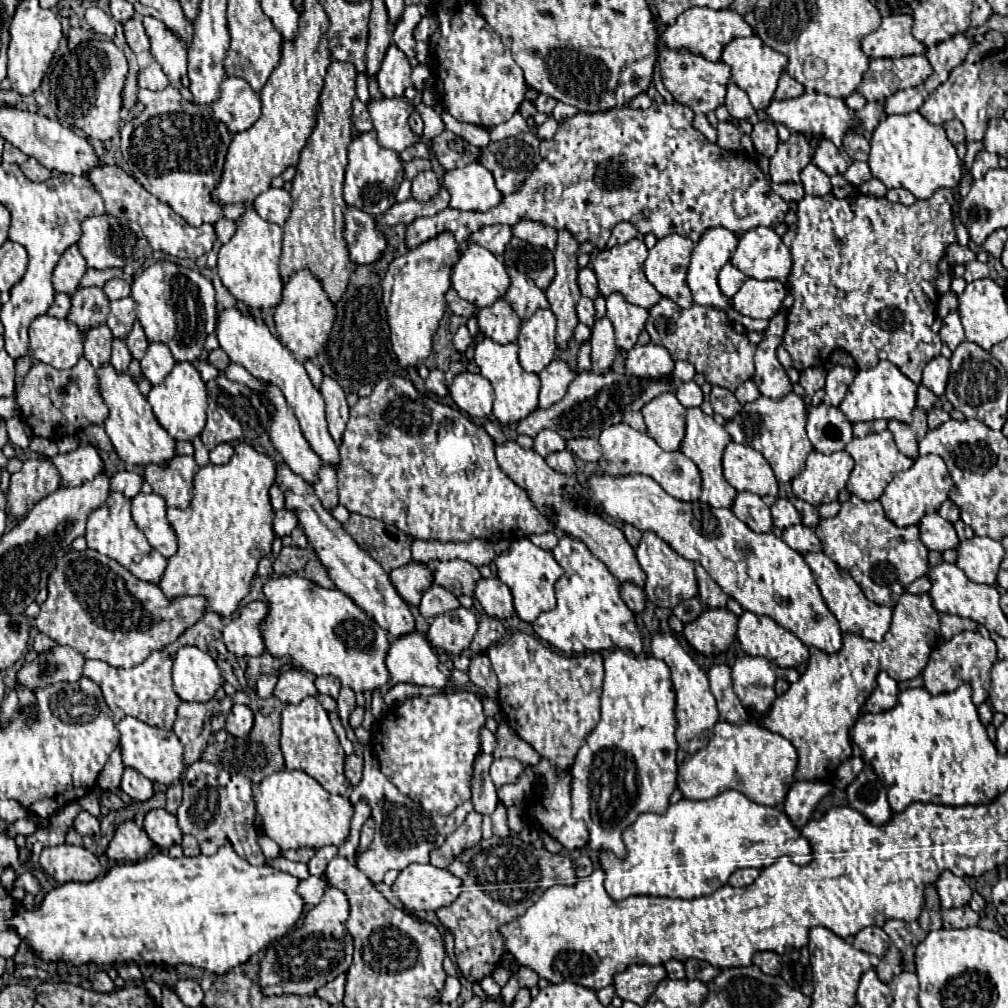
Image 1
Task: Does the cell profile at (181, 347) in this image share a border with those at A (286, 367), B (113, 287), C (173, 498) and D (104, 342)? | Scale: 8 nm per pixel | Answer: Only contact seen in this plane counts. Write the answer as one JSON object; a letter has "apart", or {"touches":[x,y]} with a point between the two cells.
{"A":{"touches":[216,321]},"B":{"touches":[130,289]},"C":"apart","D":"apart"}

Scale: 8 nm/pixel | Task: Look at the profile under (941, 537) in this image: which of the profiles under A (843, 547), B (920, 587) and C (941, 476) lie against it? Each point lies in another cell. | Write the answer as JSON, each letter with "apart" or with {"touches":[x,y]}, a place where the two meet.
{"A":{"touches":[920,539]},"B":"apart","C":{"touches":[925,515]}}

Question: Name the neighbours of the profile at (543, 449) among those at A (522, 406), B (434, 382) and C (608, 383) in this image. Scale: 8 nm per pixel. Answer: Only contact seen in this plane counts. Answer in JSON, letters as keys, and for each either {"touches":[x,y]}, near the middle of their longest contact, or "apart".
{"A":"apart","B":"apart","C":{"touches":[553,431]}}

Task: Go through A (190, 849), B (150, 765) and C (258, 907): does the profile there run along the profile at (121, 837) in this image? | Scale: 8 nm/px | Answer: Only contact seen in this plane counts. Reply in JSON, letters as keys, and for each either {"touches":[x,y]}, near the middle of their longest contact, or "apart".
{"A":"apart","B":"apart","C":{"touches":[137,860]}}

